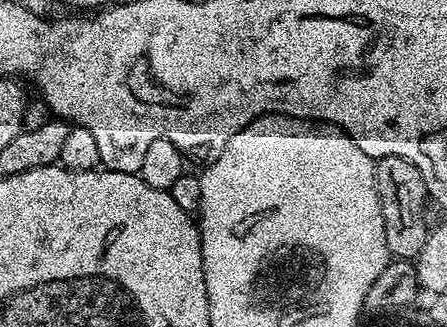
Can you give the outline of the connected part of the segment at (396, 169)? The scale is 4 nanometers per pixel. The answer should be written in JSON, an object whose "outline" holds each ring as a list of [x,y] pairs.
{"outline":[[[386,156],[380,160],[375,161],[375,177],[377,178],[377,194],[381,198],[381,214],[385,218],[385,242],[389,246],[392,257],[401,260],[414,261],[418,256],[419,251],[425,246],[429,235],[429,223],[427,224],[427,204],[429,208],[429,197],[427,194],[427,187],[425,186],[425,178],[421,174],[421,170],[417,170],[417,166],[413,166],[413,162],[405,162],[405,158],[397,158],[396,156]]]}

